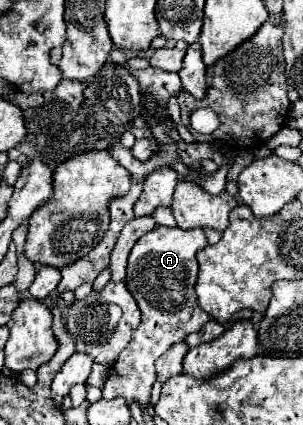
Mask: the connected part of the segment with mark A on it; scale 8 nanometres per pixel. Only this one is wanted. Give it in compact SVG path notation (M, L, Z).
M157 227L143 235L129 255L129 267L125 285L135 297L143 317L135 329L129 345L121 351L115 373L103 387L103 399L123 397L129 405L137 403L147 409L151 403L151 389L155 383L155 361L173 345L183 341L189 333L197 333L211 317L199 307L195 295L197 281L197 251L207 245L203 229L181 229L181 227Z

